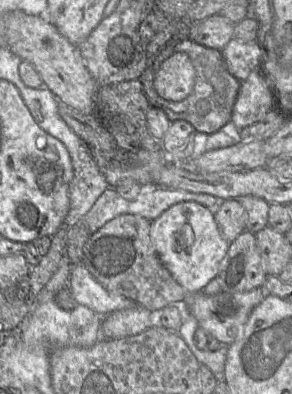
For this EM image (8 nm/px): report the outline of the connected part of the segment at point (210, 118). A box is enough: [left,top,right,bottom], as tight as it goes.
[140,40,241,135]

